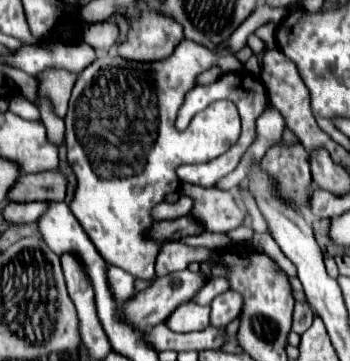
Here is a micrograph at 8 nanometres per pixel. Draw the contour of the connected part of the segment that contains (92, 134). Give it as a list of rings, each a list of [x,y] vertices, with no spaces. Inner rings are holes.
[[[182,40],[172,56],[156,62],[134,62],[122,56],[98,56],[90,66],[86,66],[74,84],[70,108],[64,118],[66,122],[66,148],[68,148],[68,162],[78,178],[76,194],[70,204],[70,210],[82,224],[84,232],[90,236],[92,244],[100,252],[100,256],[114,266],[128,268],[130,274],[142,280],[154,278],[154,260],[164,246],[164,242],[152,240],[146,234],[154,226],[152,208],[166,200],[168,194],[178,190],[178,176],[176,168],[182,164],[196,164],[208,162],[216,156],[224,154],[236,140],[238,140],[238,110],[232,102],[214,102],[206,110],[198,112],[190,126],[184,130],[176,130],[176,114],[184,104],[184,94],[196,86],[196,78],[212,68],[220,66],[224,74],[238,72],[242,64],[236,56],[228,54],[214,54],[196,42]]]

